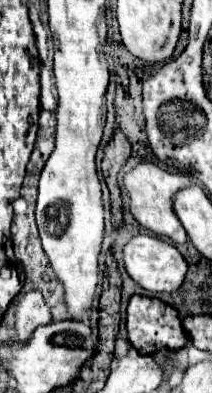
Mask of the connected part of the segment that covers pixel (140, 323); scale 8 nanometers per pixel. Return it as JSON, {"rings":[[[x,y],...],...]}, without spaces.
{"rings":[[[134,294],[128,304],[128,338],[130,344],[138,348],[142,354],[156,354],[162,348],[180,350],[188,344],[188,334],[182,326],[178,312],[172,306],[166,306],[158,298],[148,298],[138,294]]]}

